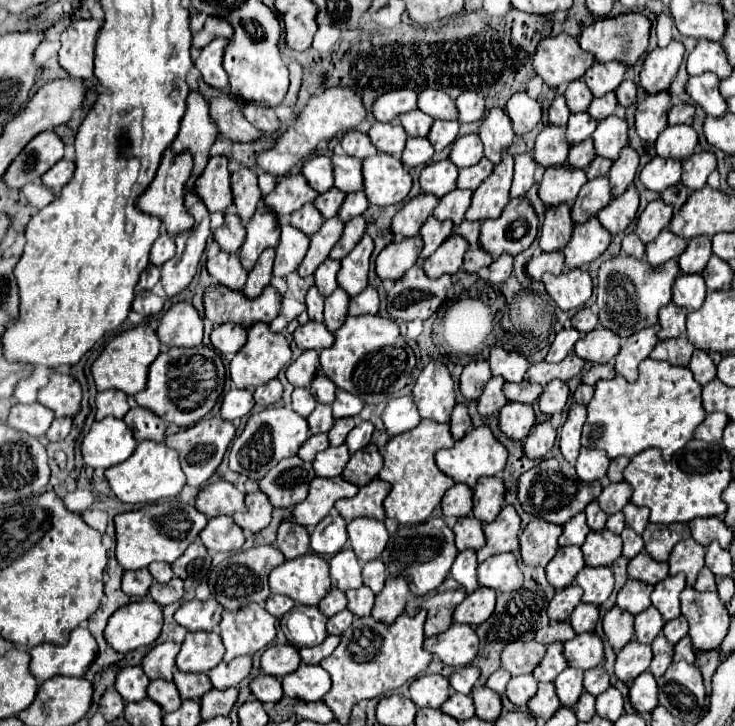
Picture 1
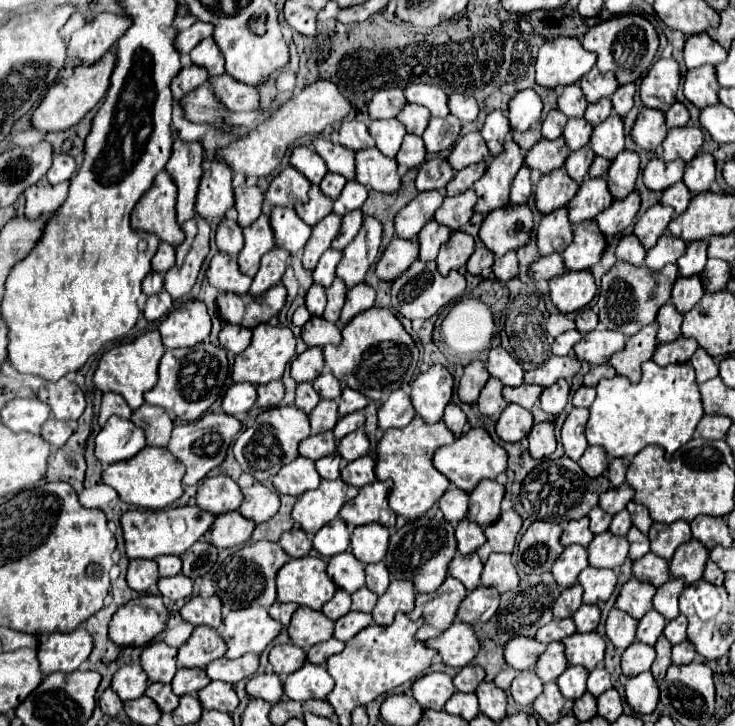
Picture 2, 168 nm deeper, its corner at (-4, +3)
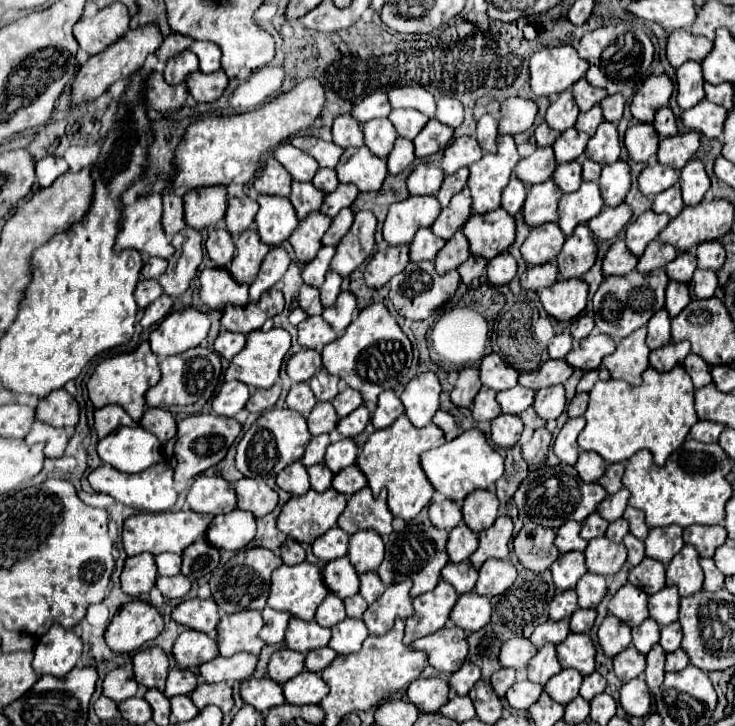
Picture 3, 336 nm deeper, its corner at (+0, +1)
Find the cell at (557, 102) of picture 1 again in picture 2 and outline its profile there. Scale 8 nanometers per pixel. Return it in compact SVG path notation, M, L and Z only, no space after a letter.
M551 110L545 120L543 120L543 128L541 128L541 134L543 138L547 140L555 140L563 134L563 128L565 128L565 122L567 122L567 116L563 118L559 110Z

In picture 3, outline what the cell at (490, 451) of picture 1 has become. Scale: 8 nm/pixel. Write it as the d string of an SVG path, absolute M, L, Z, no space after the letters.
M467 430L451 442L445 442L439 448L421 454L421 468L427 474L429 482L441 492L445 498L461 502L469 492L477 488L487 488L497 482L503 474L503 458L501 454L487 444L487 438L481 430Z

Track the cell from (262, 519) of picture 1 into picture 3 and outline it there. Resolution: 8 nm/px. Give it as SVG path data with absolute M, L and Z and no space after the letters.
M241 478L235 484L235 492L237 492L237 508L253 512L257 518L269 514L277 506L277 492L269 488L265 482Z

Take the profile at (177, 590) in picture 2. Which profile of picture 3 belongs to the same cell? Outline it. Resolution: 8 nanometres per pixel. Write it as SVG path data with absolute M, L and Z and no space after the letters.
M177 574L177 576L171 576L171 578L157 578L157 588L165 598L175 600L175 598L187 596L191 582L187 578L183 578L183 574Z

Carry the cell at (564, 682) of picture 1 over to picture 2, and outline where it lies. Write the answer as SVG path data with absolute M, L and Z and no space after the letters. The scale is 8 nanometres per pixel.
M567 666L567 670L557 678L557 686L561 694L569 700L577 700L585 692L587 682L587 670L579 666Z

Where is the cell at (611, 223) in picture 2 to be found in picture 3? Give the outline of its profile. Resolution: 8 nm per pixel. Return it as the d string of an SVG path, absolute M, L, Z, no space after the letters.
M619 204L615 208L605 206L591 222L589 228L597 240L613 240L631 220L631 208L627 204Z

